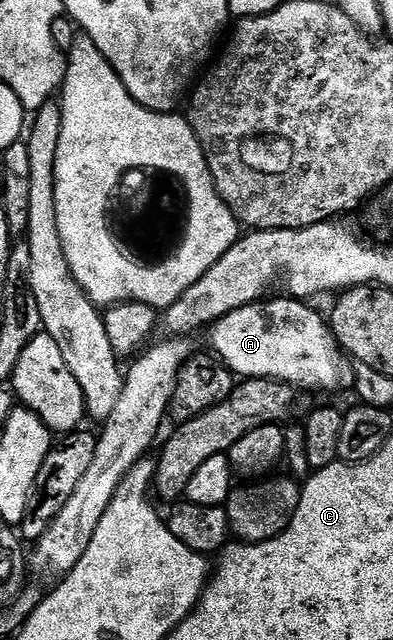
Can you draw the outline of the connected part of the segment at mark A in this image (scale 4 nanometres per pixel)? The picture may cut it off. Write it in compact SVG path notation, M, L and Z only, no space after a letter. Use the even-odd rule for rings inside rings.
M281 296L269 300L253 302L251 306L236 308L209 327L209 349L230 369L230 373L239 379L271 378L274 382L286 382L299 391L334 390L342 382L342 358L344 351L338 345L338 339L330 331L330 323L313 310L313 305L305 301Z

